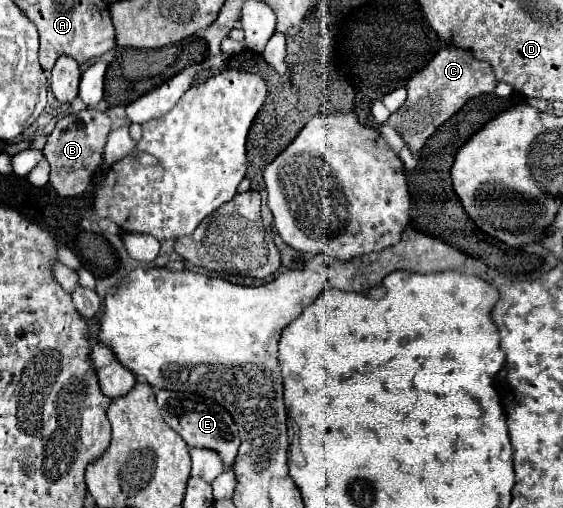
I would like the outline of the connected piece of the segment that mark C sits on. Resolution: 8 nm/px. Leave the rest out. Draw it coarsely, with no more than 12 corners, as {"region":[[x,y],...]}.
{"region":[[444,47],[390,115],[410,153],[466,101],[496,89],[486,61]]}

